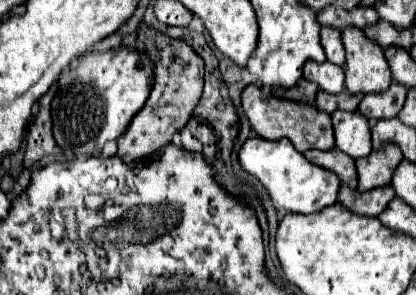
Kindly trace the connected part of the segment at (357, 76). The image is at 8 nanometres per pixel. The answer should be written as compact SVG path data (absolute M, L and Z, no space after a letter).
M347 28L341 34L347 62L345 70L345 88L351 94L371 94L385 92L391 86L391 72L387 68L387 60L381 48L375 48L371 40L367 40L355 28Z

